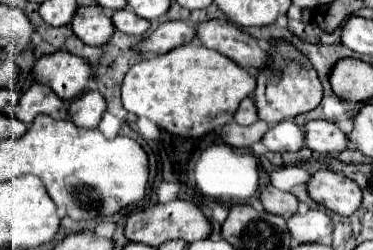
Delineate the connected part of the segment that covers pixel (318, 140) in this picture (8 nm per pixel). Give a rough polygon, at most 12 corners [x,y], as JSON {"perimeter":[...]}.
{"perimeter":[[332,121],[306,123],[306,147],[342,153],[348,135]]}

